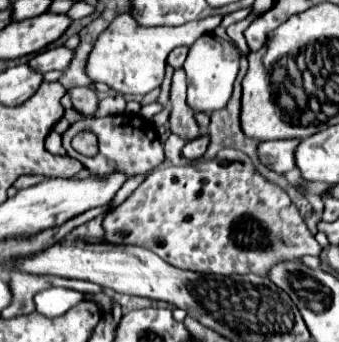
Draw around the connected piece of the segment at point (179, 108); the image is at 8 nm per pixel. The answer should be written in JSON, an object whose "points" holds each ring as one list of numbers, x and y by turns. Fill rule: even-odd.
{"points":[[175,69,173,73,173,81,171,81,171,115,169,115,169,129,173,133,177,133,179,137,185,139,195,139,199,137,199,127,197,121,193,117,193,111,189,109,187,101,185,101,185,91,187,91,187,81,185,81,185,71,183,69]]}

